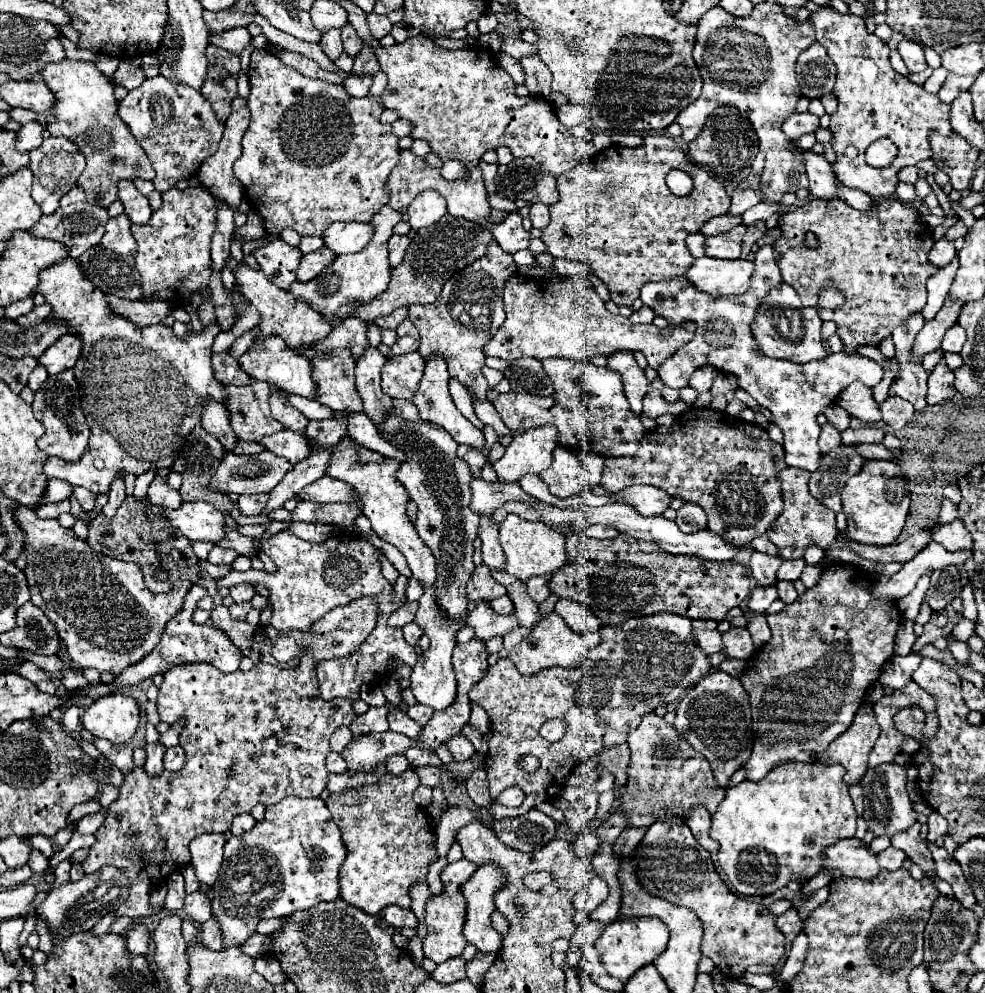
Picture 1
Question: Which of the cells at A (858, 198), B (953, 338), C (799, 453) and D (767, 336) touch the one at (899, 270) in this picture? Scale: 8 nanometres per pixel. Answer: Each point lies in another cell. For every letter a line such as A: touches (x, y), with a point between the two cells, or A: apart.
A: touches (858, 209)
B: apart
C: touches (777, 263)
D: touches (801, 301)

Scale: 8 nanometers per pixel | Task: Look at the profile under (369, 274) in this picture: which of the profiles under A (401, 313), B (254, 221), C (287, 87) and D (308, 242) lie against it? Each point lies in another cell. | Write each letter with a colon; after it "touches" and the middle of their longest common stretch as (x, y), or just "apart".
A: apart
B: apart
C: touches (377, 211)
D: apart

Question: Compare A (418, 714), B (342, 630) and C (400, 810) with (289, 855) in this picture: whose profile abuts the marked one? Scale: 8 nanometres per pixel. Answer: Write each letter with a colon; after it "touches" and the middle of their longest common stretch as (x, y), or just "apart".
A: apart
B: touches (291, 795)
C: touches (343, 844)

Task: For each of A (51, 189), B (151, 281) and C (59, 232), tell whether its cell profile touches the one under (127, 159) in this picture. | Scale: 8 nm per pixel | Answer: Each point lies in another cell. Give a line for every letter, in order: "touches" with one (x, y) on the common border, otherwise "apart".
A: touches (79, 150)
B: apart
C: touches (96, 204)

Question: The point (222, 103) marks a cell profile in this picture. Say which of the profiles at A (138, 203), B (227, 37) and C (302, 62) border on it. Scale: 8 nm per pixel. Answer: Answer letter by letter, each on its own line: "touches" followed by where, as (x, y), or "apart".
A: apart
B: touches (225, 49)
C: apart

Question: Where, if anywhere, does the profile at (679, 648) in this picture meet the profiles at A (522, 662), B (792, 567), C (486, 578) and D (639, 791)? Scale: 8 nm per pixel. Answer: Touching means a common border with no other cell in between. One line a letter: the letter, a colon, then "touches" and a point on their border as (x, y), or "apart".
A: touches (555, 665)
B: apart
C: apart
D: touches (640, 720)

